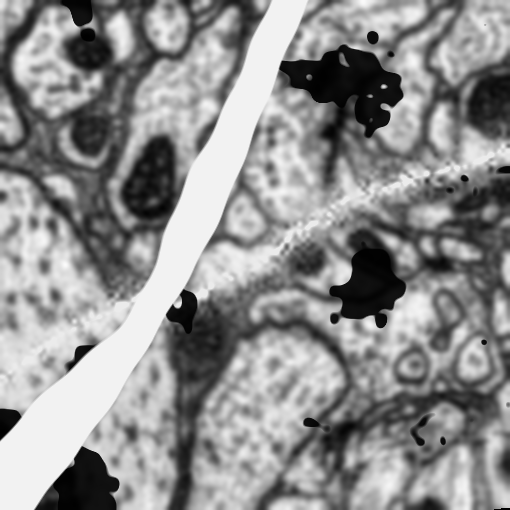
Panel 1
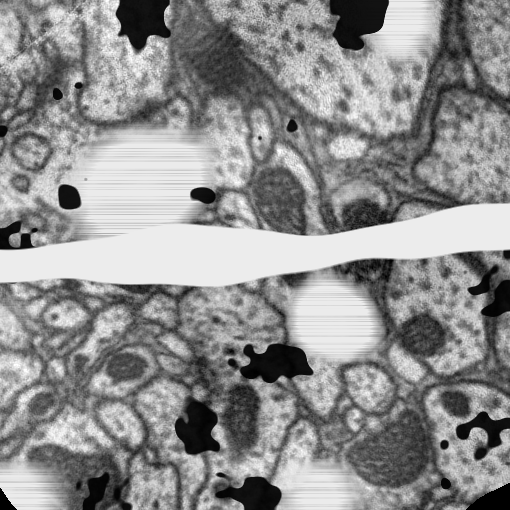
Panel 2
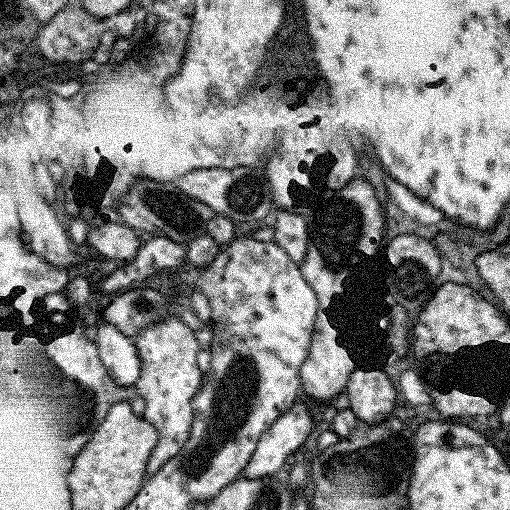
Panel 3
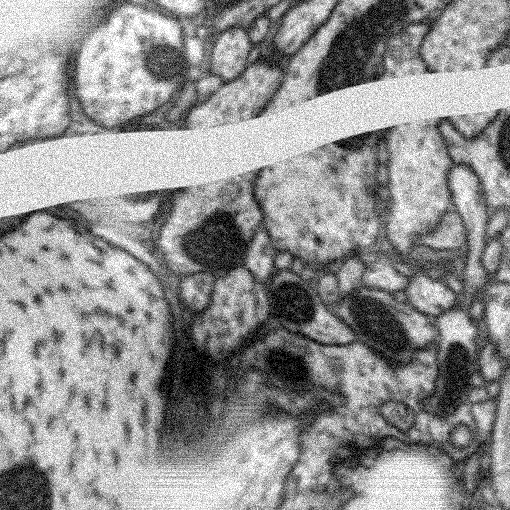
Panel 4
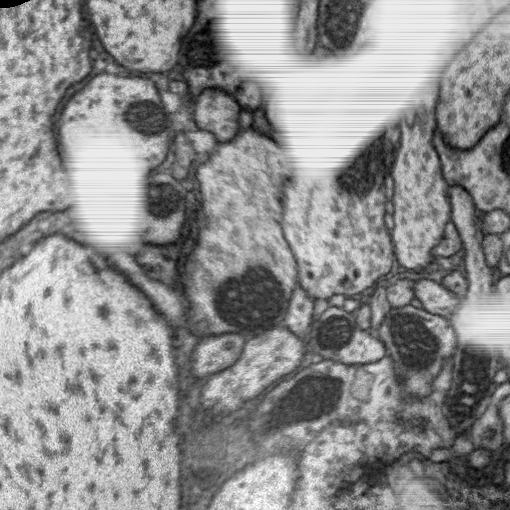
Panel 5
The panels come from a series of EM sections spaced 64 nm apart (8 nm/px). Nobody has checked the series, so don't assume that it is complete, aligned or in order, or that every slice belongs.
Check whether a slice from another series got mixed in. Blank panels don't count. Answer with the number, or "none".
none

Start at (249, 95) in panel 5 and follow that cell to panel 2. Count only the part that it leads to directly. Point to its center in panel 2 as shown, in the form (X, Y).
(353, 418)

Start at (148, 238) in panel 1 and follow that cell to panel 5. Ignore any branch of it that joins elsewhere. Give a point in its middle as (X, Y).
(218, 353)

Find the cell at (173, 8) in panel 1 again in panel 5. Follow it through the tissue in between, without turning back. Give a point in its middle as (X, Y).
(215, 113)

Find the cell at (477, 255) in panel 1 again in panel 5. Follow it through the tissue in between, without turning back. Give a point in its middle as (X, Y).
(435, 298)

